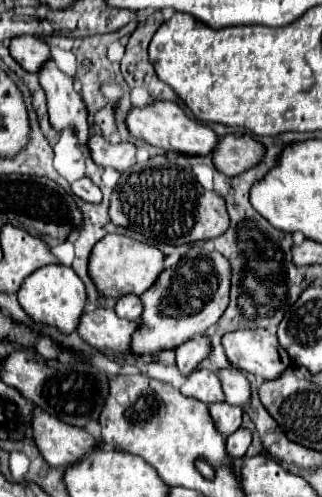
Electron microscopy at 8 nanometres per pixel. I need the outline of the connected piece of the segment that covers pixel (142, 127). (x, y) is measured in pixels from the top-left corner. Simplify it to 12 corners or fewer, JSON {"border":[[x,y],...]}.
{"border":[[172,101],[134,107],[132,137],[164,151],[208,157],[210,127]]}

